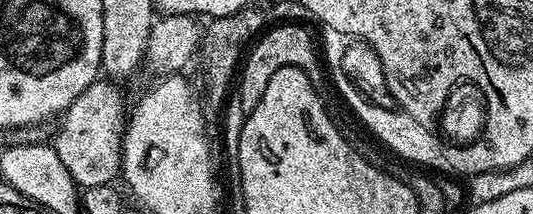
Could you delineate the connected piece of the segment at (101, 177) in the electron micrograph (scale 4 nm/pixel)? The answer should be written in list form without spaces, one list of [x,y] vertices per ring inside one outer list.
[[[112,81],[91,83],[68,106],[68,110],[63,112],[59,120],[61,123],[56,131],[54,146],[77,188],[106,185],[115,180],[115,175],[117,178],[121,174],[120,150],[124,144],[126,107],[120,104],[116,87],[117,84]]]

